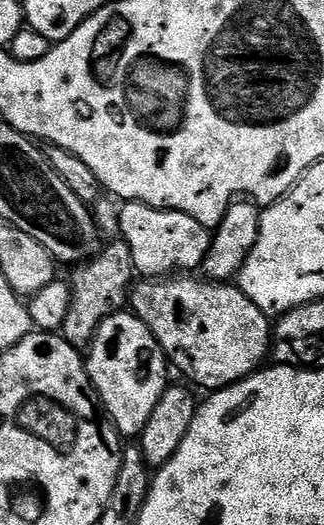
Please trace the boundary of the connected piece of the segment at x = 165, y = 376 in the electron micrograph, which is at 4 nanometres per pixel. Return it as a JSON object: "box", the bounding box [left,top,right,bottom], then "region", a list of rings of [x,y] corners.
{"box":[87,312,171,440],"region":[[[118,312],[103,320],[87,350],[87,369],[98,399],[118,434],[125,440],[140,439],[147,420],[151,420],[151,412],[155,412],[155,404],[159,404],[159,396],[163,396],[171,382],[170,363],[151,328],[132,312]]]}

